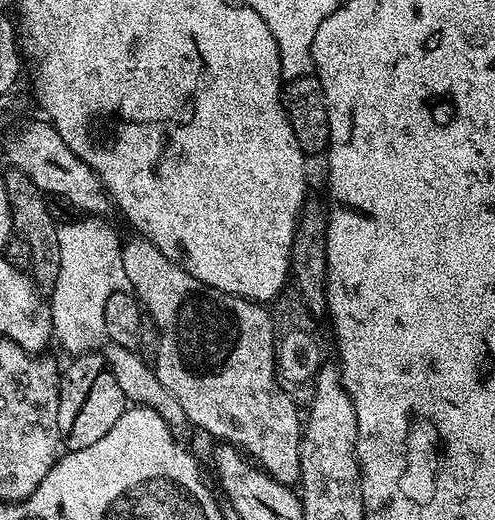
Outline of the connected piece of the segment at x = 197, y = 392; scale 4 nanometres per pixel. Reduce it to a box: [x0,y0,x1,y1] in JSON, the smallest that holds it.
[121,238,303,486]

